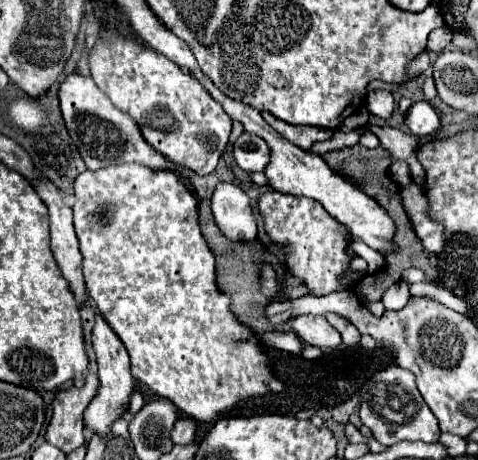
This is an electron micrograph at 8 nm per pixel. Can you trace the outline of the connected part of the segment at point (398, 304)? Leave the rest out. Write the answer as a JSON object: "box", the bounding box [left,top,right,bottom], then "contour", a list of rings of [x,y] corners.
{"box":[382,282,410,310],"contour":[[[396,282],[384,296],[382,302],[386,306],[386,310],[402,310],[410,300],[410,292],[408,292],[408,284],[406,282]]]}

